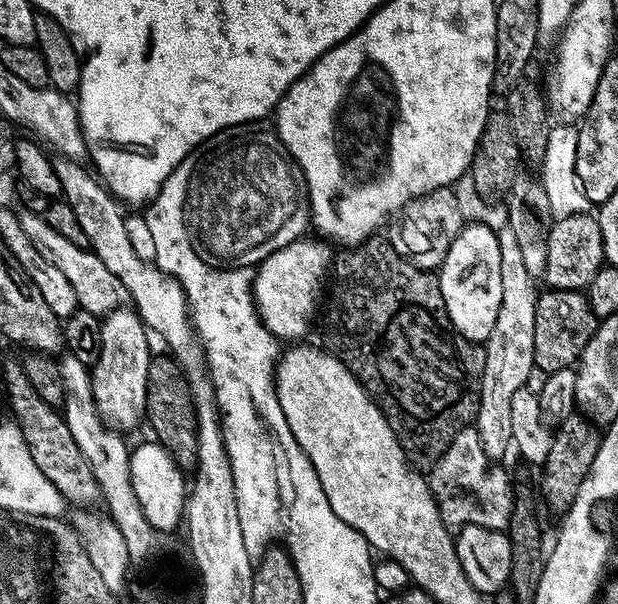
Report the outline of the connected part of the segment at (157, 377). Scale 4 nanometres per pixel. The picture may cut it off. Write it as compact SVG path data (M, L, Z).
M157 353L150 360L150 368L146 372L146 404L144 412L147 425L152 425L155 441L165 446L172 453L172 459L180 465L180 469L185 472L192 472L196 469L196 449L198 448L198 428L196 427L196 405L192 399L192 393L188 387L187 380L184 379L184 370L175 358L167 353Z

